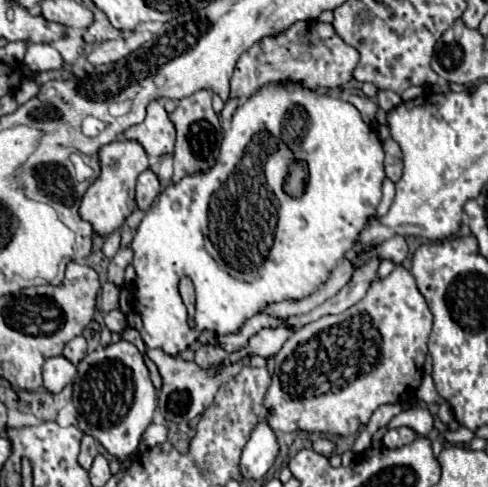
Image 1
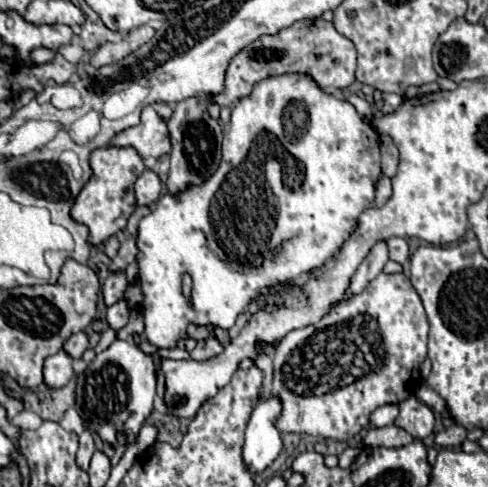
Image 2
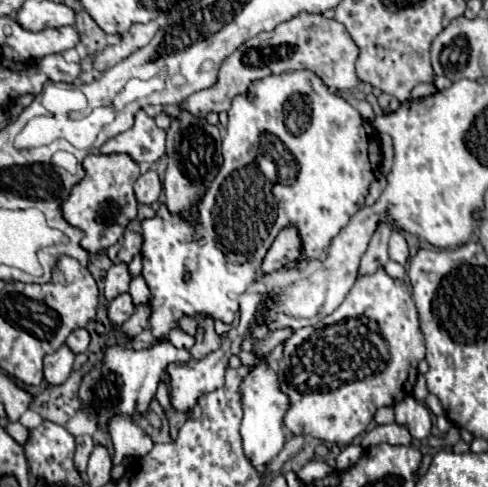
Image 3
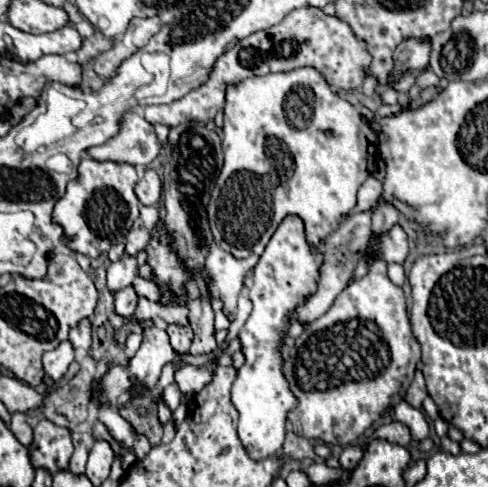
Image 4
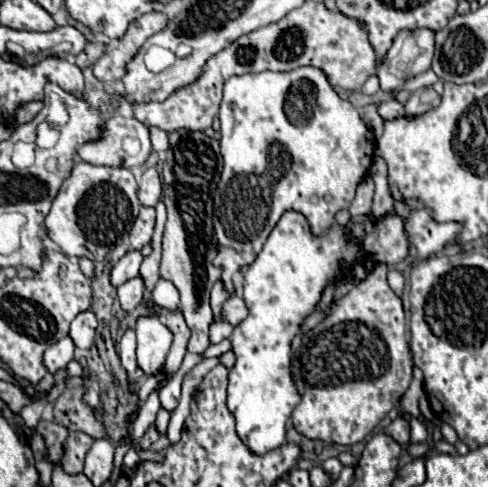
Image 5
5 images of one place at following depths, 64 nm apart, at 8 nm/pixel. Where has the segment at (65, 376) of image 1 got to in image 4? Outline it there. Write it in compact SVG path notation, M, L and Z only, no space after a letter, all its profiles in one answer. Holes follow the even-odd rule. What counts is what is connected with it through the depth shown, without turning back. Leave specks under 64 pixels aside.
M66 340L58 348L54 348L52 352L44 354L44 372L46 372L48 378L52 378L54 382L58 382L58 380L64 378L68 366L72 362L74 362L74 348Z

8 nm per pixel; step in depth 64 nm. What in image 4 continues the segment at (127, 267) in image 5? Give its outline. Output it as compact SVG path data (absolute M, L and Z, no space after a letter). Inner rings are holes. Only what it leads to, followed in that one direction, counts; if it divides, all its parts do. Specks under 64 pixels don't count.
M122 256L118 262L110 264L110 268L108 268L108 290L114 294L118 290L128 288L136 274L138 274L136 258L134 256Z

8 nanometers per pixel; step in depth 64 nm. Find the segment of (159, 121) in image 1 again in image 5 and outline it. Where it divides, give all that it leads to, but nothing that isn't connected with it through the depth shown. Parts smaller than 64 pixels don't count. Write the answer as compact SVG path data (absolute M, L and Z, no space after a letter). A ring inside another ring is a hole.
M122 102L117 112L108 120L102 140L98 142L88 142L78 150L78 156L90 164L96 166L124 166L124 168L134 168L134 166L144 166L144 162L152 154L152 142L150 142L150 130L146 124L136 120L132 116L132 109L127 102Z

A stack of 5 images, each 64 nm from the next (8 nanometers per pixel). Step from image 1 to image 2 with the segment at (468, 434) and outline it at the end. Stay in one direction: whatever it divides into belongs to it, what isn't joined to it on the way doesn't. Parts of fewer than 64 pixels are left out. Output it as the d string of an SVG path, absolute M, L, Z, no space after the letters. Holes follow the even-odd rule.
M452 424L450 428L446 428L444 432L436 434L436 444L440 448L450 448L450 446L460 446L464 440L466 440L466 428L460 426L460 424Z

